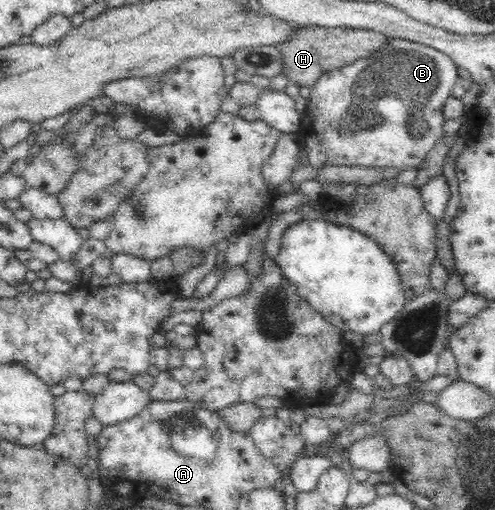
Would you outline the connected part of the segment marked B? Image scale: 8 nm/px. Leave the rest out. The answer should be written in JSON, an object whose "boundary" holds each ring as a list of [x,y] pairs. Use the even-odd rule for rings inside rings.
{"boundary":[[[395,38],[371,57],[323,73],[317,84],[310,88],[308,107],[303,112],[309,126],[296,132],[304,149],[304,156],[298,155],[297,163],[302,164],[305,160],[315,171],[333,165],[395,167],[399,172],[417,169],[433,144],[445,136],[443,125],[446,118],[442,107],[451,97],[455,81],[459,78],[457,68],[449,56],[435,48]]]}

